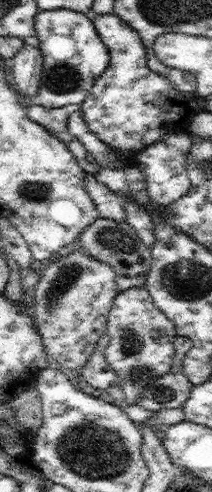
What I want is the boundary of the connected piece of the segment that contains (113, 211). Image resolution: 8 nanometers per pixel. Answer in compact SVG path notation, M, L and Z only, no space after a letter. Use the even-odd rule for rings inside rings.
M85 172L84 181L86 181L87 192L99 211L99 217L106 217L114 221L125 221L127 219L123 196L114 193L106 186L102 186L92 174Z

